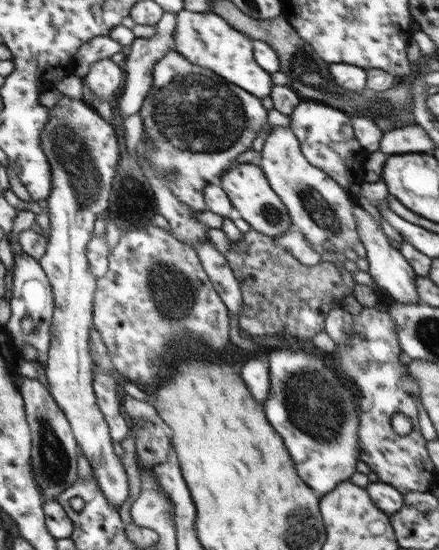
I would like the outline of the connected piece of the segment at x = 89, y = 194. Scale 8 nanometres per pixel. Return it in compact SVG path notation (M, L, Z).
M61 95L58 103L48 113L48 121L41 130L41 150L44 151L47 162L53 170L51 171L51 192L46 198L47 208L49 208L50 235L45 254L38 260L45 271L54 298L50 326L51 343L44 367L48 378L47 387L57 406L70 422L76 443L92 466L93 477L97 479L101 493L105 495L109 505L120 508L127 500L129 483L127 473L113 451L114 442L104 414L101 414L97 406L93 390L94 360L91 352L90 330L93 326L94 294L100 291L100 281L89 270L90 264L86 257L86 246L92 239L95 221L99 215L104 215L108 210L112 179L119 166L119 146L113 126L84 100Z

